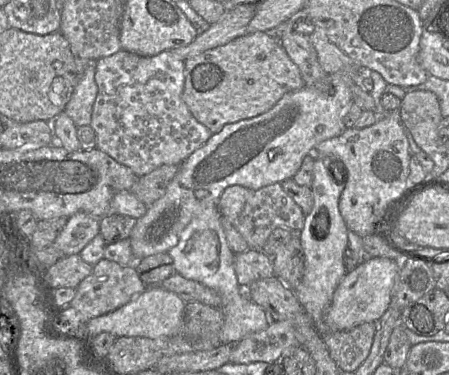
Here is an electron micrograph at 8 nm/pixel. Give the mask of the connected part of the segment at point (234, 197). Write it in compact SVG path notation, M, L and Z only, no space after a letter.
M280 183L257 190L241 186L228 187L220 196L218 209L223 220L234 226L248 244L249 249L259 251L275 229L285 228L298 233L304 226L303 211L283 190Z

